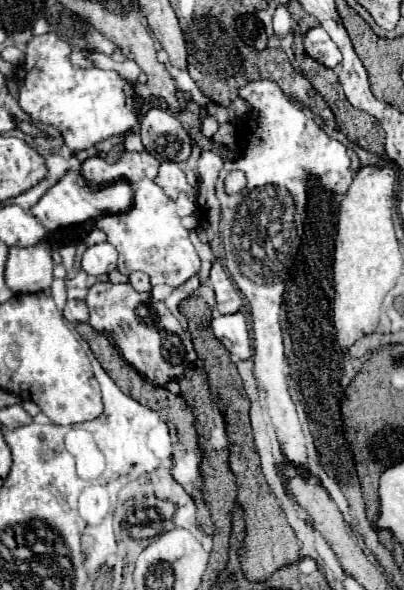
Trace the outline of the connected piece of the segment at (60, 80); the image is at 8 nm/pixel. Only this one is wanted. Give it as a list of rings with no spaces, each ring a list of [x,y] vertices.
[[[41,34],[35,36],[27,48],[25,48],[25,62],[19,66],[23,70],[23,78],[19,80],[19,104],[21,108],[31,116],[35,124],[49,124],[55,126],[61,134],[65,144],[75,152],[75,150],[85,150],[95,146],[97,142],[115,136],[115,134],[125,134],[127,130],[133,128],[137,122],[135,114],[135,90],[133,84],[121,78],[113,70],[99,70],[99,68],[87,68],[87,70],[75,70],[71,62],[67,60],[71,48],[67,48],[67,42],[59,40],[55,34]]]

